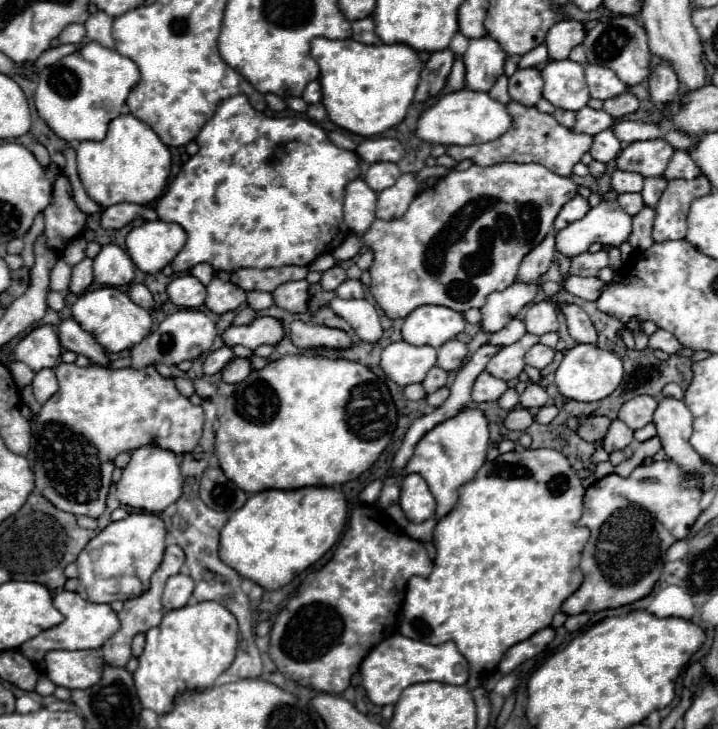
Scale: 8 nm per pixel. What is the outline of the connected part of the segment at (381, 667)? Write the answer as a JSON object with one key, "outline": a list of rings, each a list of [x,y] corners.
{"outline":[[[393,635],[389,639],[383,639],[361,663],[359,667],[363,677],[363,687],[369,695],[369,699],[375,705],[389,705],[397,703],[403,689],[407,689],[413,683],[421,681],[439,681],[449,685],[465,685],[469,679],[469,663],[467,659],[457,651],[453,641],[447,641],[443,645],[429,645],[423,641],[407,639],[403,635]]]}

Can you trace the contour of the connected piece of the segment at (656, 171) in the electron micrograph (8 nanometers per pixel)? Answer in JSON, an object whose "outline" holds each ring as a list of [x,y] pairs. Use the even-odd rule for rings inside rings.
{"outline":[[[663,139],[635,141],[627,145],[617,157],[617,169],[637,171],[643,177],[659,177],[667,169],[675,147]]]}

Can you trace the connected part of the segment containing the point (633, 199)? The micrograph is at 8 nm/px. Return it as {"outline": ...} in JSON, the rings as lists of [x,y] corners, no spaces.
{"outline":[[[621,193],[617,197],[617,201],[621,203],[621,207],[629,213],[629,215],[637,215],[641,211],[641,207],[645,205],[639,193]]]}

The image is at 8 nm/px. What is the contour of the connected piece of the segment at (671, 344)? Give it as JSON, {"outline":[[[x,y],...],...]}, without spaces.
{"outline":[[[657,329],[653,335],[649,335],[649,349],[661,349],[669,355],[675,355],[681,349],[681,343],[677,343],[677,339],[669,331]]]}

